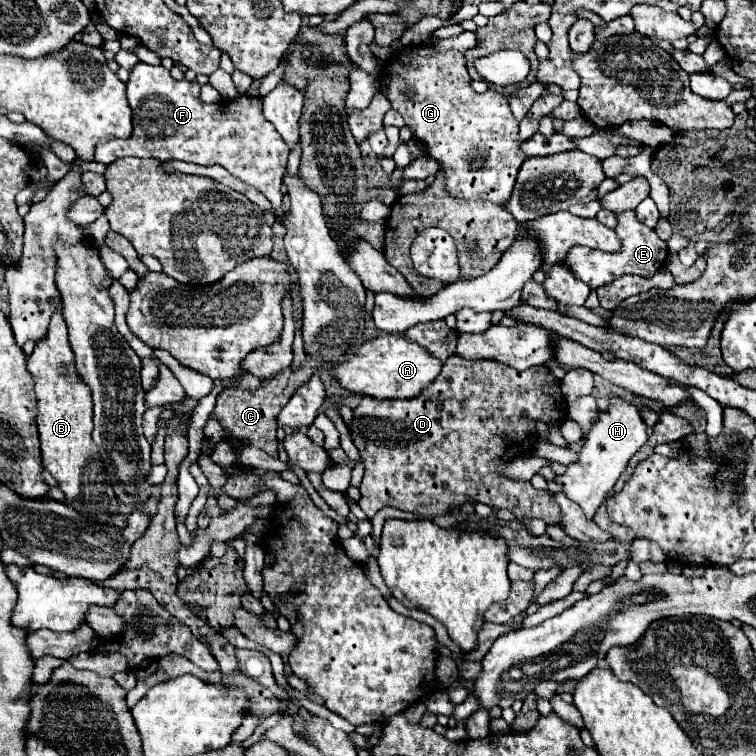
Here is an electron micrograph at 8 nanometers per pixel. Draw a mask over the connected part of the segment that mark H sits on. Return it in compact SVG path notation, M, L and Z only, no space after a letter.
M605 393L605 399L607 409L597 411L597 421L581 437L581 449L577 451L579 459L567 465L567 471L563 475L555 477L555 483L563 487L563 493L575 501L591 519L599 505L605 501L605 495L613 489L619 475L625 471L629 459L641 445L647 443L647 425L641 417L641 411L631 401L625 401L615 393Z

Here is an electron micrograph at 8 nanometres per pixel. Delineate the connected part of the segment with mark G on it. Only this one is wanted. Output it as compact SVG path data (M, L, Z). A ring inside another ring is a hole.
M425 45L403 47L391 55L381 71L381 91L399 111L415 139L425 145L427 155L443 163L447 175L447 191L455 197L473 199L473 193L497 205L507 205L513 193L515 177L527 159L519 151L519 125L509 109L507 97L489 89L479 95L469 85L467 59L463 53L435 53ZM401 89L415 89L415 97L401 95Z

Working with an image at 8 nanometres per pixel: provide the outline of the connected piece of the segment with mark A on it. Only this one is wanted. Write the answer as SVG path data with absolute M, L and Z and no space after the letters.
M381 333L379 337L365 341L353 355L353 359L337 365L335 377L351 393L363 393L377 399L411 399L417 397L429 383L433 383L433 379L441 371L441 365L443 363L437 357L431 357L427 349L415 345L413 341L407 341L407 337Z

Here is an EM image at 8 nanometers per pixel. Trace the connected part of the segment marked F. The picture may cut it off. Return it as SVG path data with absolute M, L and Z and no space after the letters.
M137 63L135 69L131 71L129 83L127 83L127 101L131 103L133 109L133 133L129 139L109 139L101 141L95 147L93 161L101 163L113 163L119 157L133 155L133 157L155 157L161 161L189 161L197 165L221 165L225 167L231 175L241 179L243 183L255 187L261 191L273 205L275 209L281 209L281 185L283 185L283 175L287 167L287 155L289 147L283 141L283 137L277 133L277 129L263 117L261 113L261 99L243 95L237 103L231 101L219 101L213 105L205 105L199 101L199 83L197 81L175 81L171 73L165 67L153 67L147 63Z

